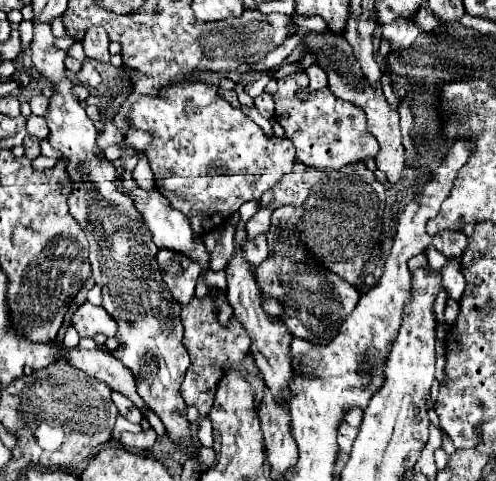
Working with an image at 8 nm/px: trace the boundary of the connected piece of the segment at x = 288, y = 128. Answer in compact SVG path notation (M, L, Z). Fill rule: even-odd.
M304 72L290 74L278 80L278 90L272 96L276 106L274 118L280 122L286 136L294 142L296 158L316 170L340 170L346 164L376 156L378 142L374 136L370 136L370 132L366 132L366 116L362 116L362 110L354 108L354 104L338 100L328 88L310 92L308 98L302 100L298 98L298 92L306 88L306 84L308 78Z

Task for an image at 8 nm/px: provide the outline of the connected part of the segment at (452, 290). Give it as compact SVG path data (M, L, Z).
M449 258L442 270L442 284L448 290L450 297L460 301L464 293L466 281L461 273L460 265L455 258Z

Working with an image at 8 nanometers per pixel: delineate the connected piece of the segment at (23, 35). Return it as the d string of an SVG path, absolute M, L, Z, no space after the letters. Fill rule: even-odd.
M22 20L20 22L20 40L21 40L21 46L22 46L22 52L25 50L28 50L28 46L30 46L32 39L33 39L33 22L30 22L30 20Z

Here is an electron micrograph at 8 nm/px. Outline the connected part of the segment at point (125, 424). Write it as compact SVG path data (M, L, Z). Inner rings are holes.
M118 416L118 418L116 418L116 426L114 426L114 438L118 438L120 432L125 431L138 434L138 432L142 432L142 426L140 426L140 424L132 424L132 422L128 422L124 416Z

